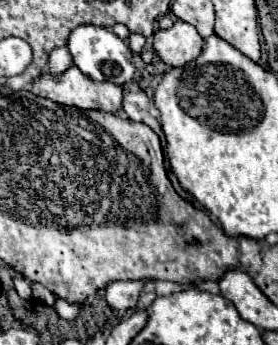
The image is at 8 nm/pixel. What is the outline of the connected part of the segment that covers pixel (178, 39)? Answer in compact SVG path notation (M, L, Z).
M177 20L167 30L157 30L155 34L155 54L167 66L185 66L201 54L203 38L197 28L189 22Z

